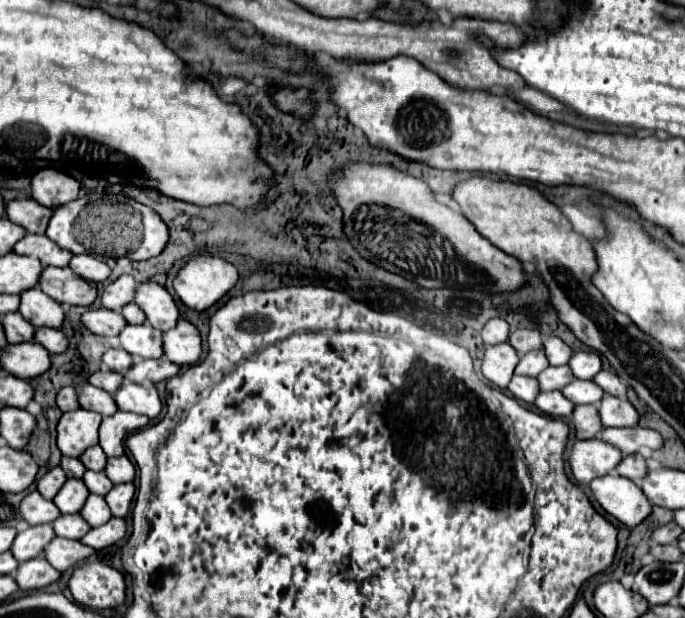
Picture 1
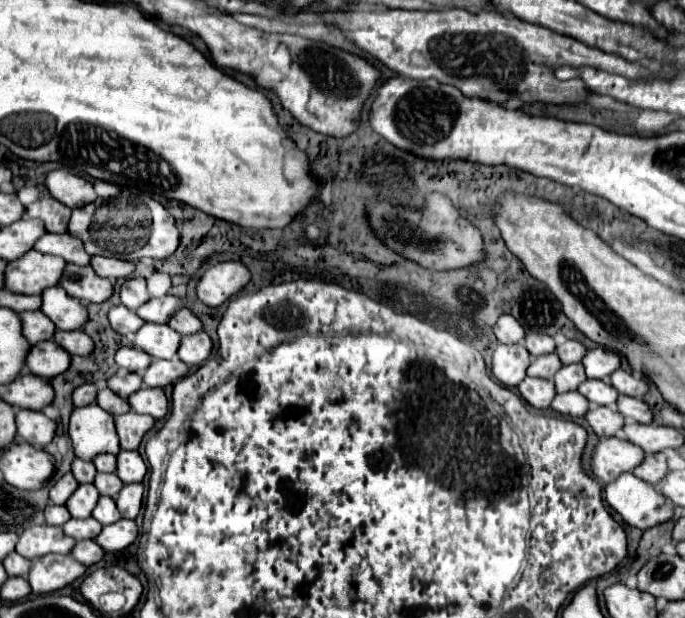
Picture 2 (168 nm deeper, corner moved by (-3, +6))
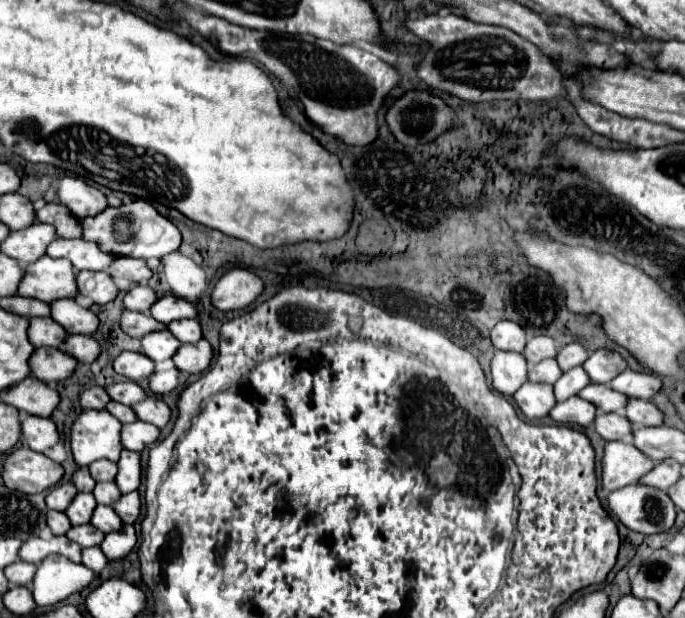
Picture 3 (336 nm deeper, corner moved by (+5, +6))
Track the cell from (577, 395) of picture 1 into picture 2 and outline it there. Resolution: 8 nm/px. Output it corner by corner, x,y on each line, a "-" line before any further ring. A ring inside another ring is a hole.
585,380
579,392
593,404
593,406
615,406
619,392
605,380

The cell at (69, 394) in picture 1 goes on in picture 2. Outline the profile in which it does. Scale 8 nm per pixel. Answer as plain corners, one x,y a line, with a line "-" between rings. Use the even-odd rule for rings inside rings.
83,384
73,392
73,404
75,406
89,406
97,400
97,386
95,384

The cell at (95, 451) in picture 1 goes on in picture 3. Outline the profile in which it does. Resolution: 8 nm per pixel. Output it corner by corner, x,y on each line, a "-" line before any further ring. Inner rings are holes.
97,460
89,464
89,472
97,482
111,482
117,476
117,464
111,460

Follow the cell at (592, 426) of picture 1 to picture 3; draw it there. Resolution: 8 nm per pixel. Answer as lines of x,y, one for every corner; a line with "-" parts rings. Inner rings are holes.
625,410
619,412
597,412
593,420
595,432
603,440
623,440
627,434
631,434
631,422
625,418

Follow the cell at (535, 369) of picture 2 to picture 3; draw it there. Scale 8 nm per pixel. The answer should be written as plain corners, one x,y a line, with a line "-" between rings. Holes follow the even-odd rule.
553,358
541,360
539,364
535,364
535,366
529,368
529,380
531,382
547,382
547,384
553,384
561,374
563,372
561,372
557,360
553,360

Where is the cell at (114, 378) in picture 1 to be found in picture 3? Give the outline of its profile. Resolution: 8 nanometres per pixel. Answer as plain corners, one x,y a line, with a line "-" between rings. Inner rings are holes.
133,380
109,384
109,386
105,386
105,390
107,390
111,400
121,402
125,406
133,406
135,402
141,402
145,398
145,390
141,388
141,384
137,384

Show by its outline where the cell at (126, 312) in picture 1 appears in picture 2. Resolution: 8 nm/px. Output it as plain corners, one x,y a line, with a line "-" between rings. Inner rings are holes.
163,296
163,298
151,298
145,302
139,310
137,316
141,316
145,322
157,322
157,324
167,324
173,318
173,312
179,312
183,308
183,300
177,296

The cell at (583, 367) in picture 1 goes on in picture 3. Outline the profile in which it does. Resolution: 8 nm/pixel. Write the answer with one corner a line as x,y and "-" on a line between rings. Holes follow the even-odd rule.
595,350
583,364
591,382
607,384
627,368
627,362
615,350

